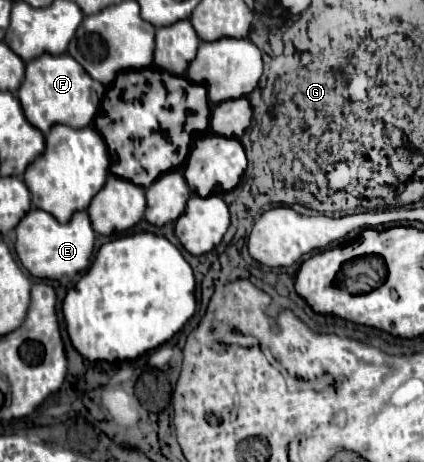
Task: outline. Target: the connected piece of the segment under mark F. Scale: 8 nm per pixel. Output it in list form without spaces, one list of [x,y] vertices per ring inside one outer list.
[[[44,53],[32,61],[26,63],[26,77],[18,89],[18,99],[24,109],[24,117],[40,129],[42,133],[48,133],[48,129],[56,123],[72,125],[72,127],[88,127],[94,117],[96,109],[100,107],[100,101],[104,99],[104,85],[100,85],[96,79],[88,77],[84,73],[82,65],[64,55],[50,55]]]

